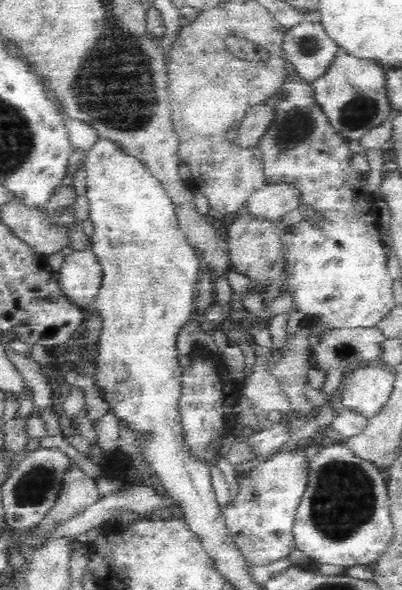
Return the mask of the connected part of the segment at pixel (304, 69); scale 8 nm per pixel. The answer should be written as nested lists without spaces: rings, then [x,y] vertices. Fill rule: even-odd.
[[[303,21],[286,29],[282,49],[290,70],[309,83],[323,76],[329,70],[329,66],[333,64],[340,50],[337,44],[329,38],[322,23],[311,21]]]

